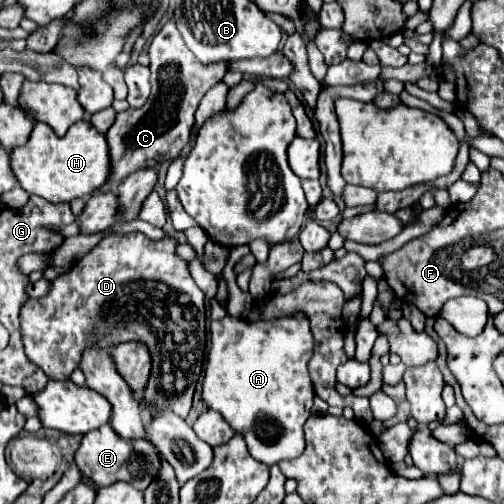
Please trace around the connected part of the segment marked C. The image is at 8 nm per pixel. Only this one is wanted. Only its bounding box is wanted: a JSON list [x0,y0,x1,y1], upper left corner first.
[96,22,228,192]

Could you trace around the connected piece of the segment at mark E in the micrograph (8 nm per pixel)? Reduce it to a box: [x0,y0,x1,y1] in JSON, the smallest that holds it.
[74,426,160,490]

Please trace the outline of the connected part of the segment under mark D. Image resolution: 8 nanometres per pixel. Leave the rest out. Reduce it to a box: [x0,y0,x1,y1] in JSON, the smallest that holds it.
[20,232,206,418]

